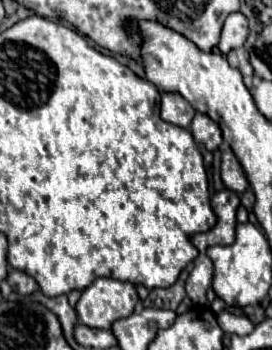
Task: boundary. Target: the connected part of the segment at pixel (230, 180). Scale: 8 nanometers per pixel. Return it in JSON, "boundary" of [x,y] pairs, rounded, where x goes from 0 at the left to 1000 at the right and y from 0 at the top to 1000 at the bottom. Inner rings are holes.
{"boundary":[[[820,411],[820,446],[813,446],[813,514],[827,526],[827,537],[857,543],[857,549],[901,549],[915,537],[908,503],[871,457],[871,446],[857,440],[857,429]]]}

